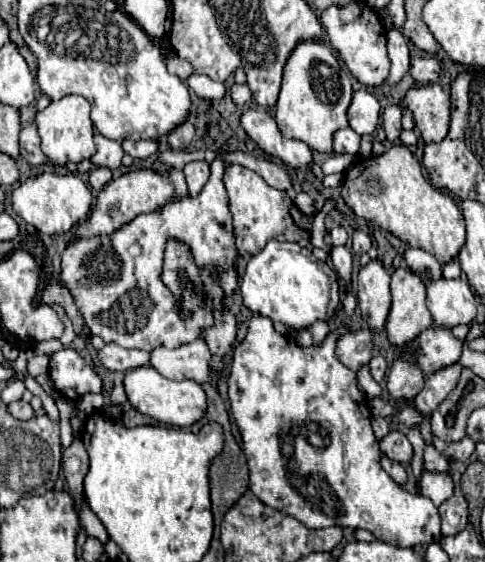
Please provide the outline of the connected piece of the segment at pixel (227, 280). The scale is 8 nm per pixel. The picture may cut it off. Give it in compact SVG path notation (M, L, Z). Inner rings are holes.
M232 266L232 268L228 268L228 270L224 270L224 272L220 274L220 284L222 284L222 290L224 290L226 298L230 298L232 292L236 290L236 282L238 282L236 266Z

